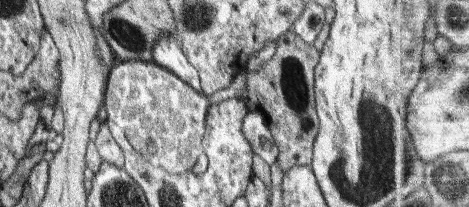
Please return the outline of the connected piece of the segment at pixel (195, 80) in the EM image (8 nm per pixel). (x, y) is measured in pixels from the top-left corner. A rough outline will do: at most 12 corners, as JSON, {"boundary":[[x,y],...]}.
{"boundary":[[160,35],[153,62],[198,93],[201,77],[174,35]]}

